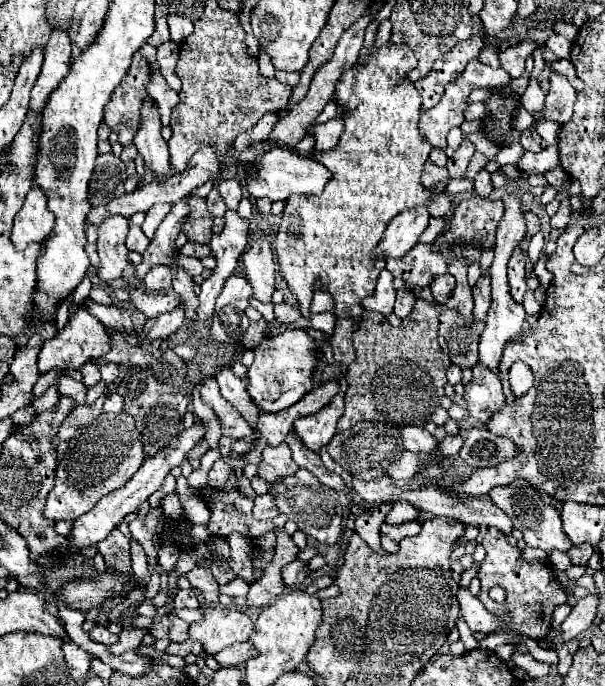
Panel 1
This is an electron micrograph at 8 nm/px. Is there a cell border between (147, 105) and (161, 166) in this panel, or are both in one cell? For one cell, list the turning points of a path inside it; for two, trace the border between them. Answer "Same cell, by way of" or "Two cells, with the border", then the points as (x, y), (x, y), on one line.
Same cell, by way of (150, 136)

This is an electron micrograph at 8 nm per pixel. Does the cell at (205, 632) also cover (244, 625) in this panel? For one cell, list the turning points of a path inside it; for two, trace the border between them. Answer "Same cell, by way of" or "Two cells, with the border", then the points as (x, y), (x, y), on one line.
Same cell, by way of (223, 624)

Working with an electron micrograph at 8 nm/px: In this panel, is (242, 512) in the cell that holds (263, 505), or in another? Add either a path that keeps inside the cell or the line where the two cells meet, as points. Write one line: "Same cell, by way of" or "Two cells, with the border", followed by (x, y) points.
Two cells, with the border (253, 500), (253, 515), (258, 520), (261, 521), (268, 521), (269, 519), (272, 519)

